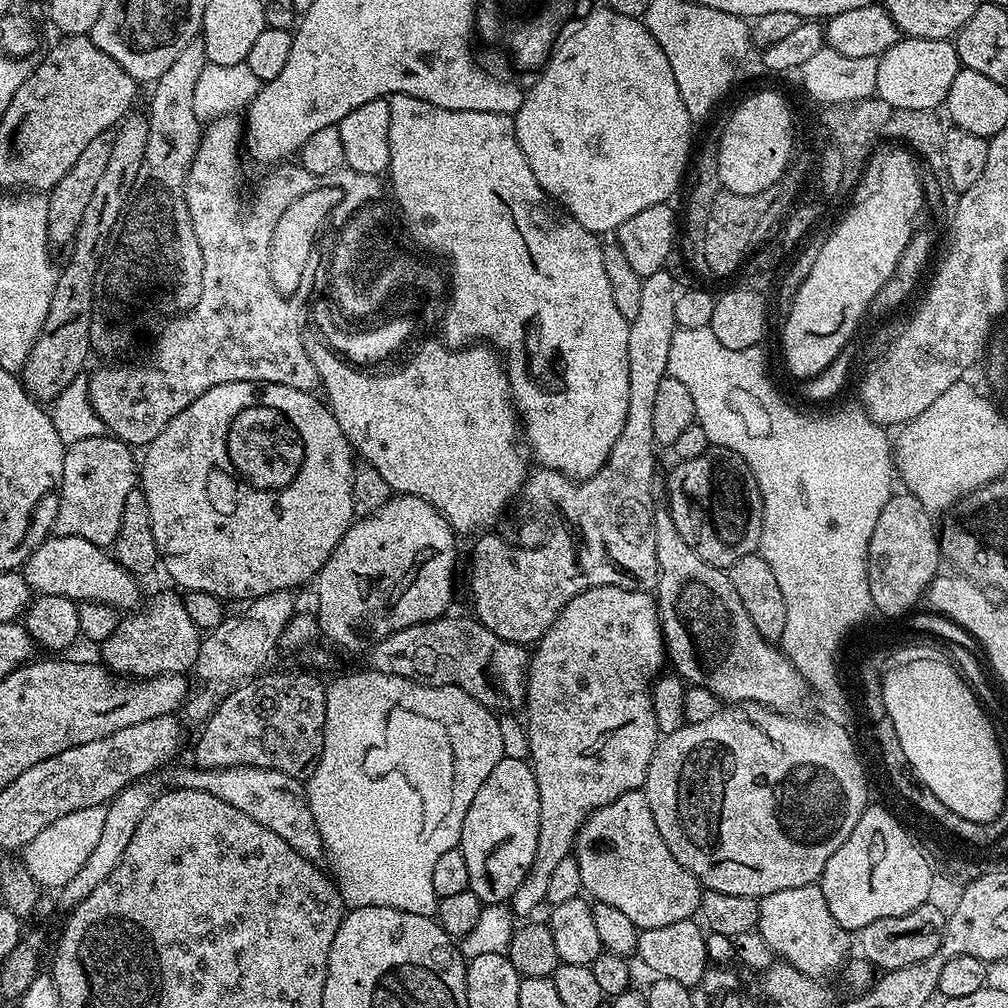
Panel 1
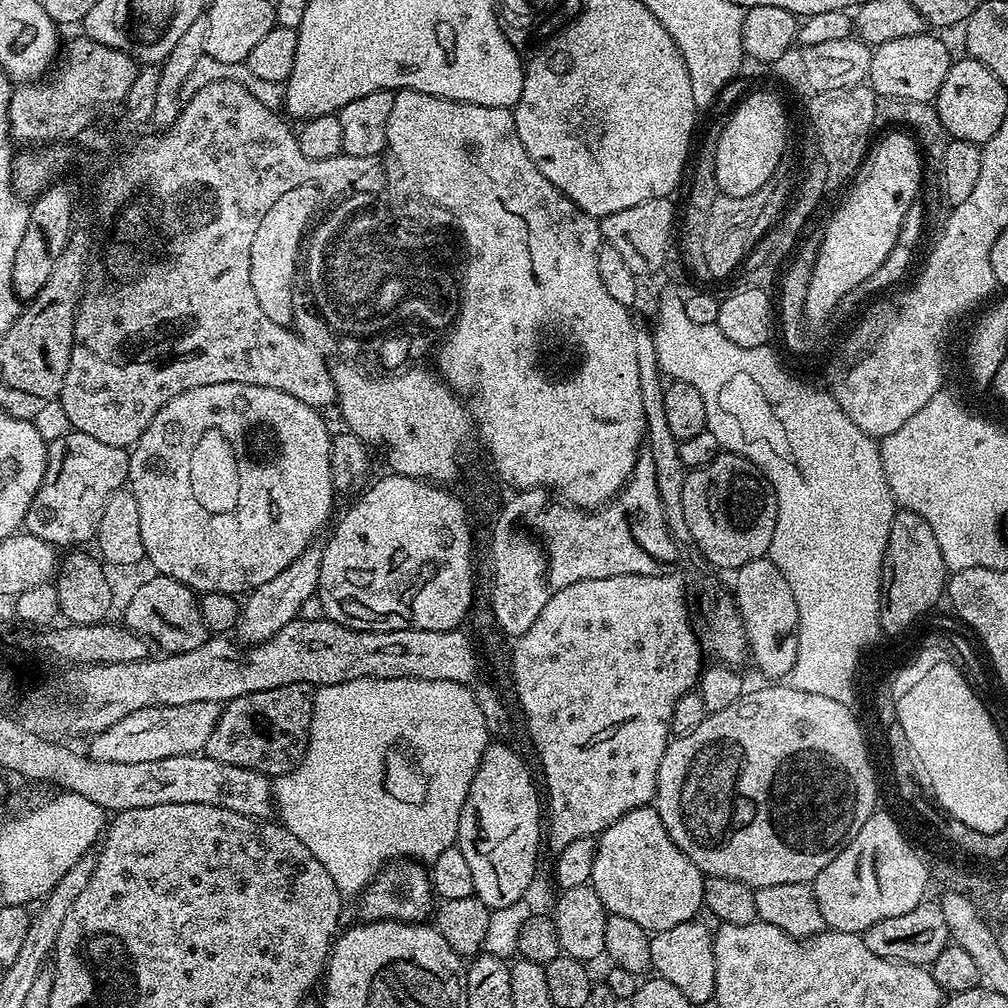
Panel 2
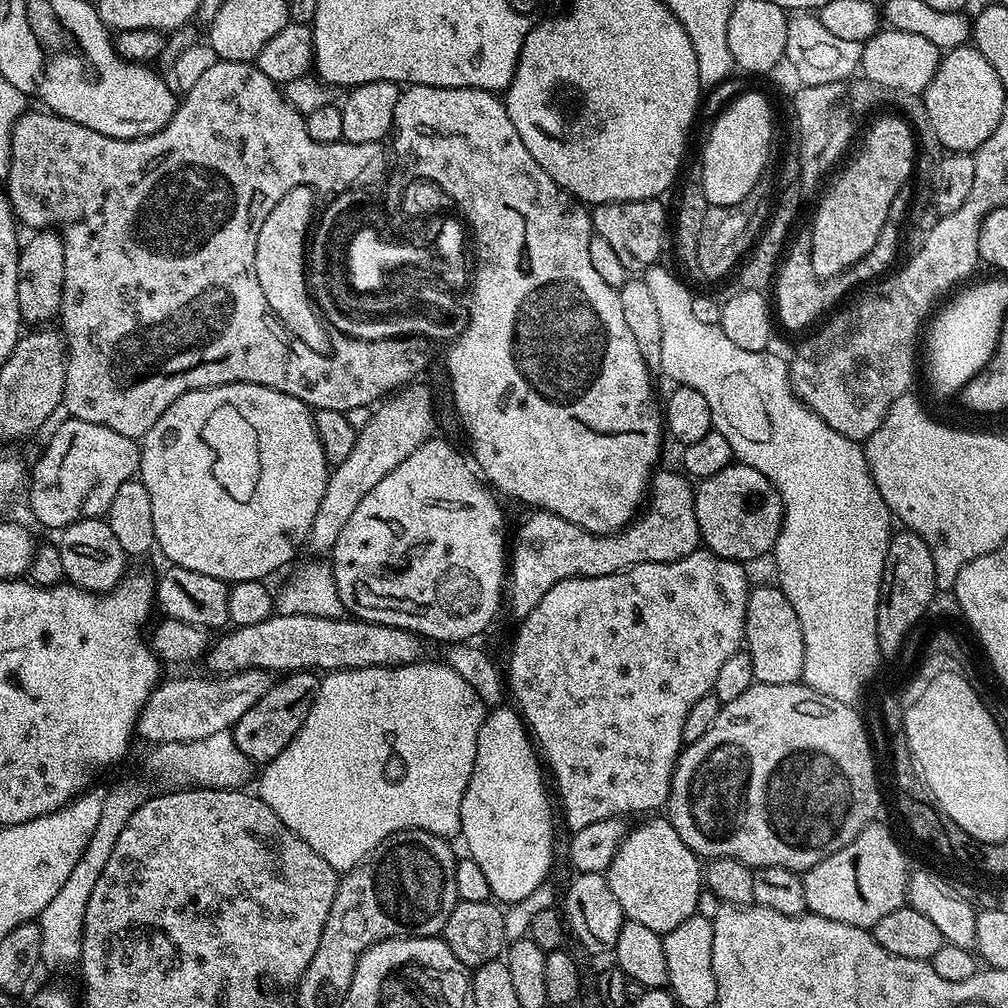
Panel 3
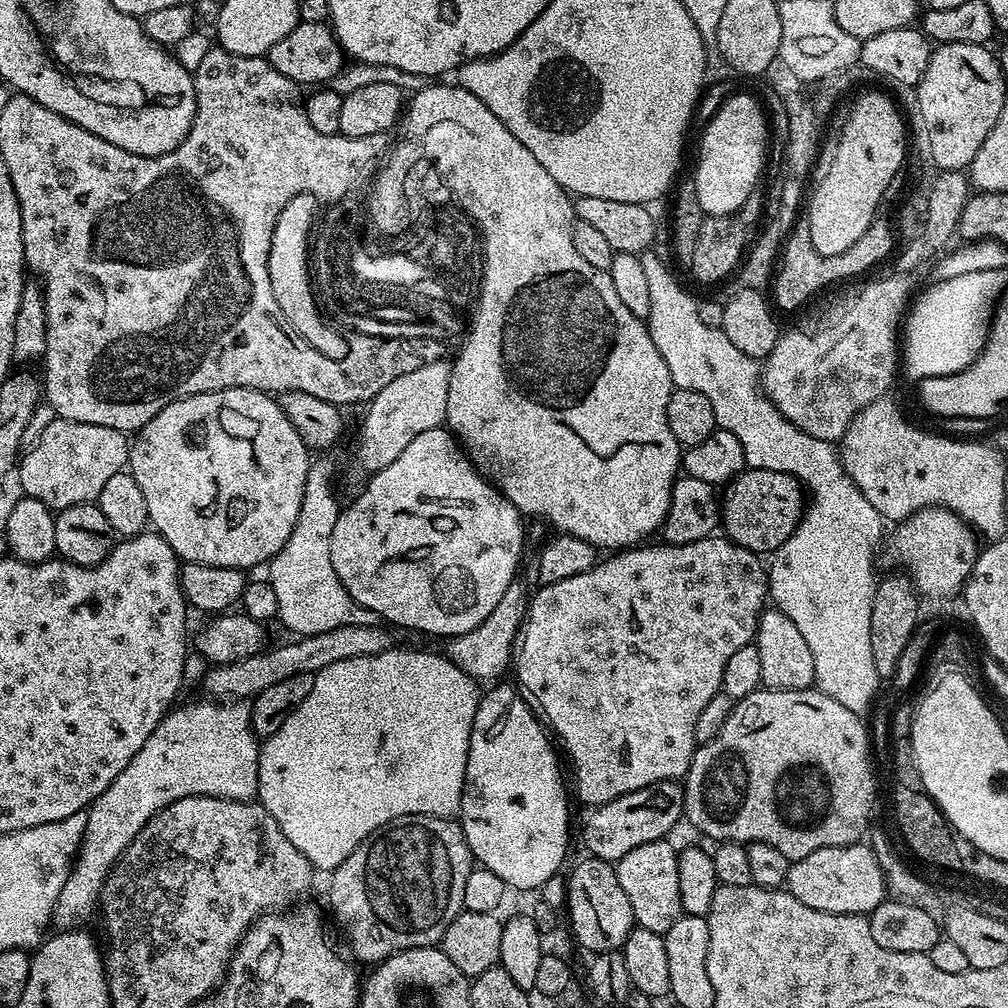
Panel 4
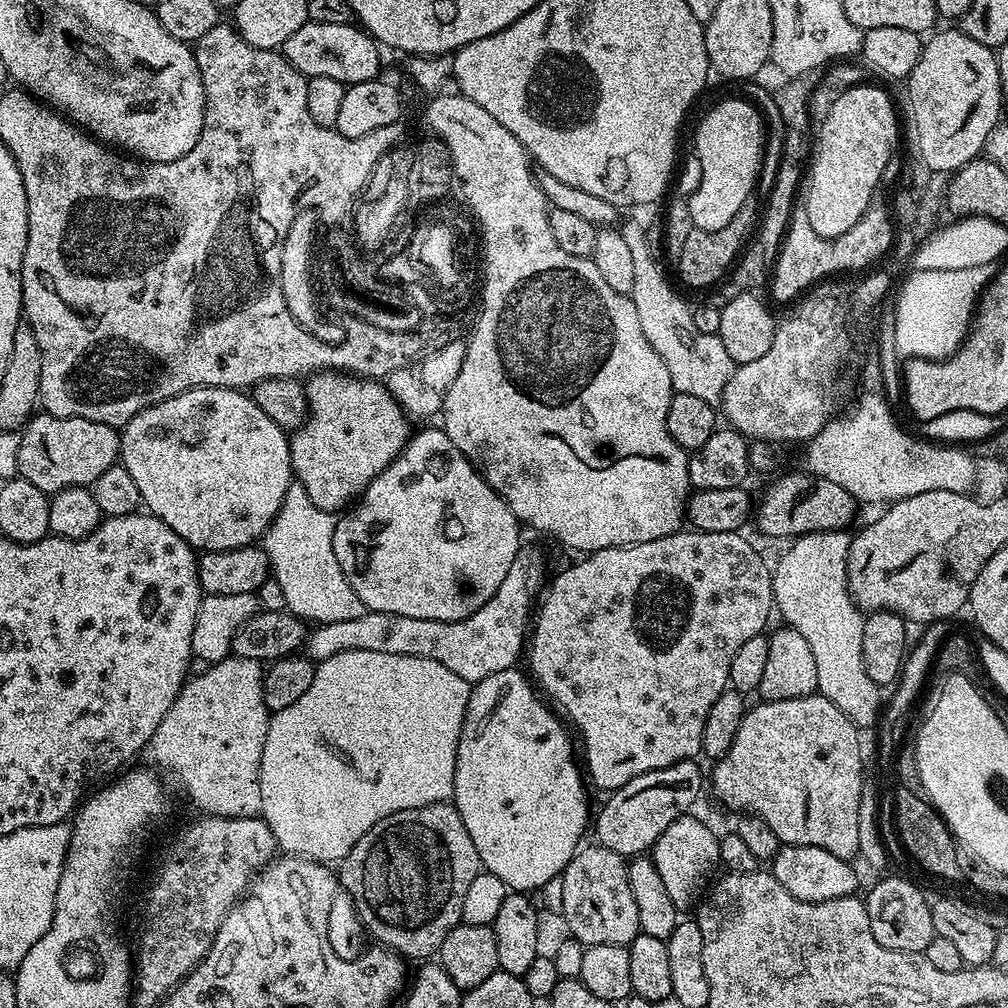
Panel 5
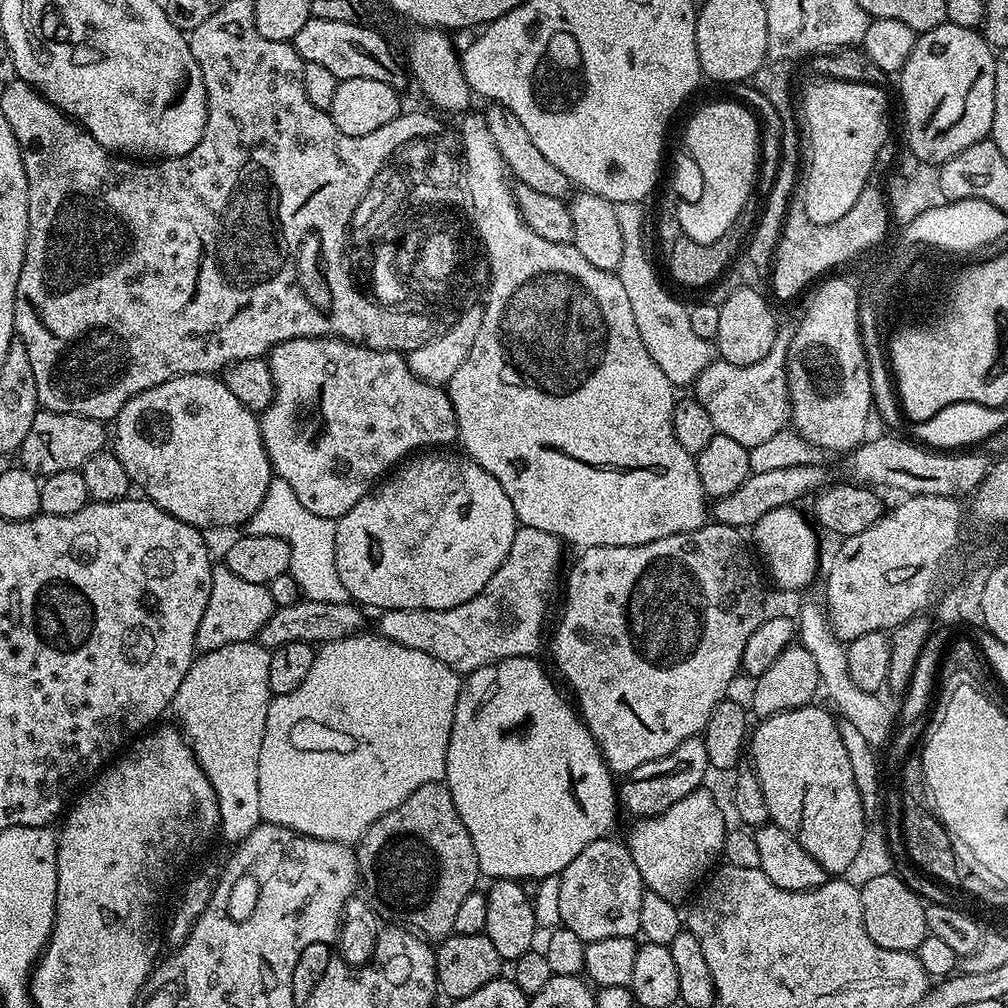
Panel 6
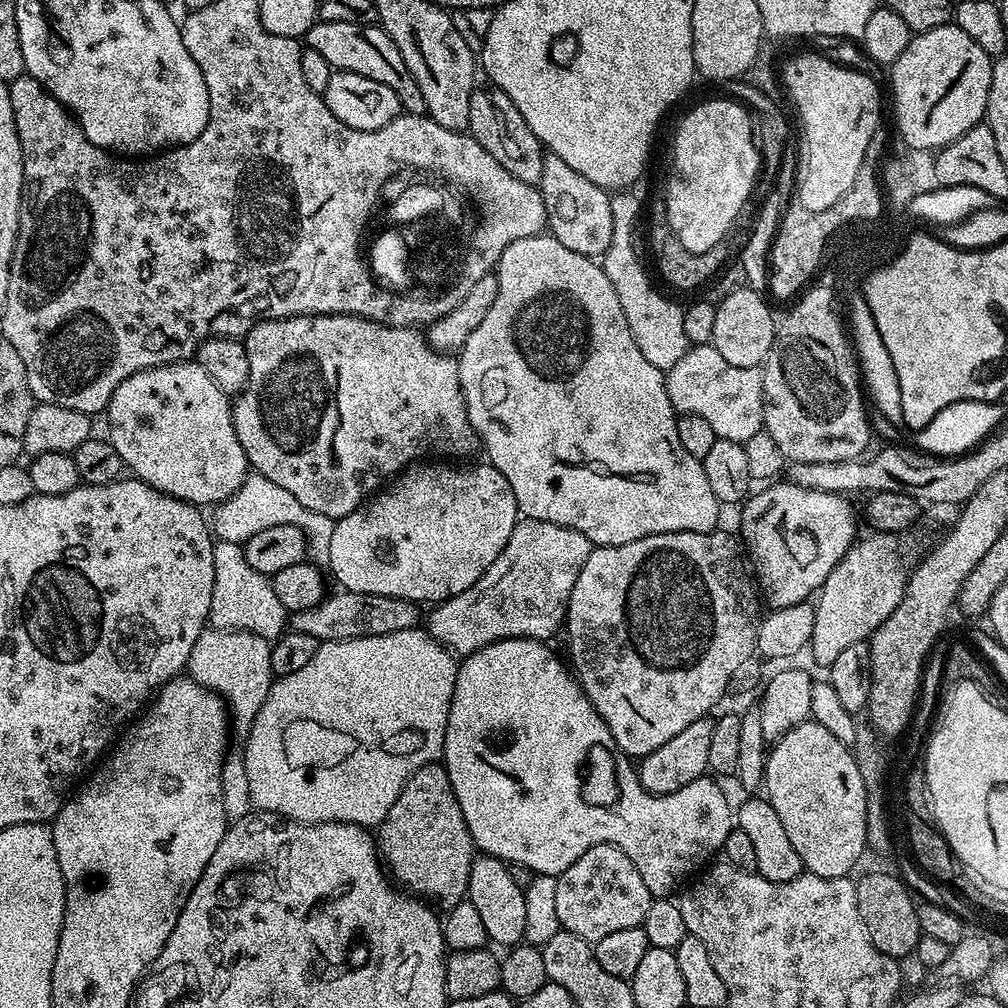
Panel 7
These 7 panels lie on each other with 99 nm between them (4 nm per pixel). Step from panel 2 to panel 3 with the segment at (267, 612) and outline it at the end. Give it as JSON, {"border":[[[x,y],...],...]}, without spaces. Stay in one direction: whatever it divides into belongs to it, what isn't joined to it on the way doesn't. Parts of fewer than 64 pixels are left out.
{"border":[[[413,382],[389,395],[365,422],[364,428],[362,424],[357,431],[354,450],[350,450],[346,462],[329,471],[326,494],[318,506],[318,514],[314,514],[314,526],[306,541],[309,549],[331,553],[334,542],[338,542],[338,534],[342,534],[342,526],[346,526],[346,522],[350,522],[350,514],[354,514],[354,506],[358,506],[358,502],[362,502],[362,498],[366,498],[366,494],[370,494],[370,490],[374,490],[390,470],[402,466],[402,462],[406,462],[422,442],[433,439],[436,408],[432,405],[431,390],[420,383],[424,382]]]}

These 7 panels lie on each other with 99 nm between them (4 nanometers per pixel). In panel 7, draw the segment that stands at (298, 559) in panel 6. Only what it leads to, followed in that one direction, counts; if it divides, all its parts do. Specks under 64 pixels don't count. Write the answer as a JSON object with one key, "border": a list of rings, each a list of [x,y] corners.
{"border":[[[259,474],[245,476],[242,486],[230,498],[226,498],[221,504],[215,505],[213,516],[210,516],[210,528],[217,541],[238,543],[243,545],[254,534],[267,530],[269,526],[298,526],[304,531],[308,540],[308,551],[311,559],[316,562],[324,562],[328,559],[330,550],[330,534],[334,534],[335,520],[331,520],[326,514],[314,514],[314,510],[306,510],[294,494],[282,490],[282,486],[270,482],[270,478]]]}

